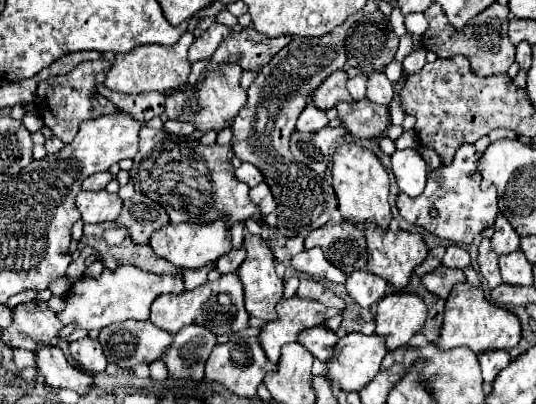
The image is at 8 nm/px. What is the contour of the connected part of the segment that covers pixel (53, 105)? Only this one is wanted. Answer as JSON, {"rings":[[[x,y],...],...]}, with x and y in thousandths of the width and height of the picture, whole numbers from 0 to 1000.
{"rings":[[[192,144],[188,149],[166,149],[166,153],[144,158],[129,183],[99,188],[99,193],[88,193],[88,198],[73,203],[65,272],[80,292],[84,312],[91,312],[99,322],[99,332],[106,342],[114,342],[121,356],[129,356],[144,337],[144,322],[147,322],[151,302],[170,297],[170,292],[185,292],[192,282],[222,277],[211,252],[203,252],[196,238],[188,238],[177,223],[177,188],[185,178],[200,173],[203,163],[207,158],[200,149],[192,149]]]}

